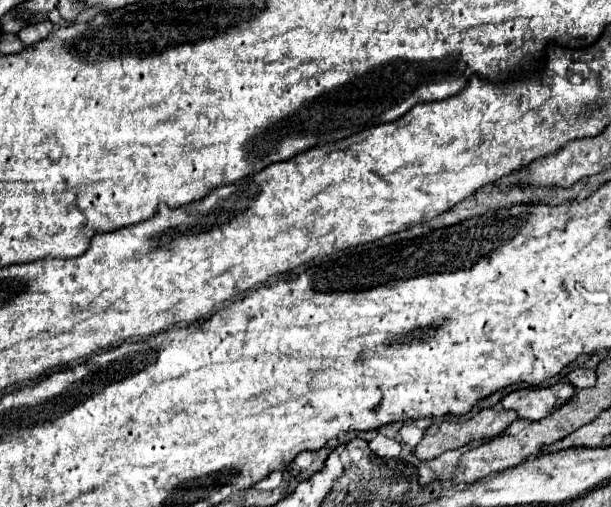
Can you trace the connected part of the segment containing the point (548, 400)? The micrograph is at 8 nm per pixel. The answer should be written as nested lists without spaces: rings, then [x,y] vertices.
[[[562,382],[562,396],[556,396],[556,386],[550,388],[522,388],[514,390],[508,396],[500,400],[502,408],[514,410],[518,418],[524,420],[540,420],[554,410],[558,410],[570,396],[574,394],[574,388],[566,382]]]

